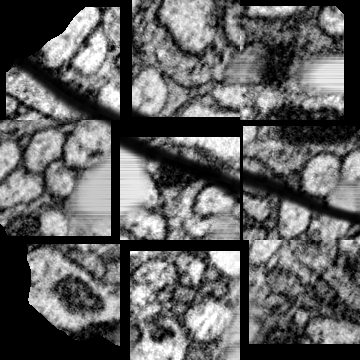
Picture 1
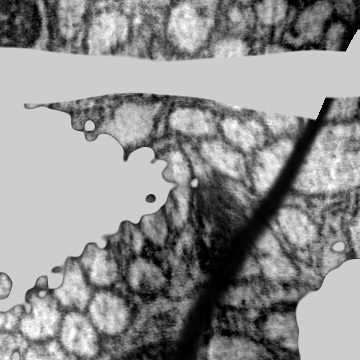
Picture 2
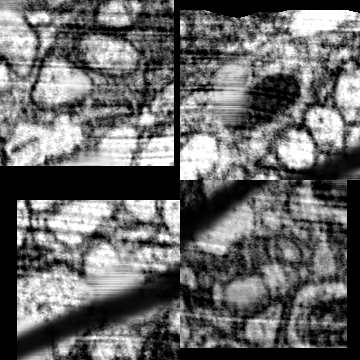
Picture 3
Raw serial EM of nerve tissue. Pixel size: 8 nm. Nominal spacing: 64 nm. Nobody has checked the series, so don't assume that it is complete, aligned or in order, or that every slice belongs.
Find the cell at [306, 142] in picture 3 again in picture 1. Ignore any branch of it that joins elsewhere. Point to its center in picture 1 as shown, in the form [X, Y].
[322, 175]

